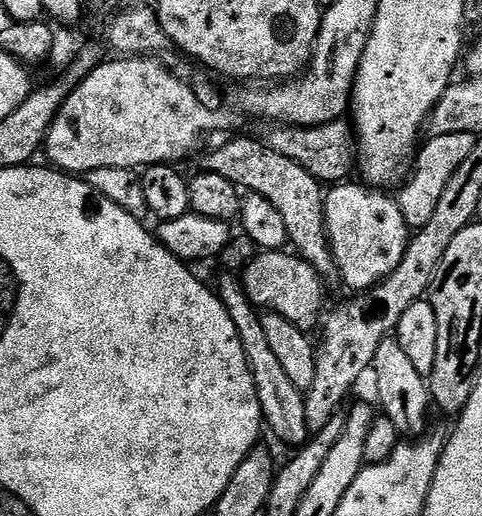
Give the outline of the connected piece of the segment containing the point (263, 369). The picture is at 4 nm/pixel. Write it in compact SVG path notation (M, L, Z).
M231 274L221 275L217 293L221 304L225 304L225 312L229 312L229 320L233 320L233 328L237 328L237 336L241 336L241 348L245 348L247 362L251 365L253 384L257 388L257 400L261 404L266 429L272 430L290 448L304 446L309 437L305 420L305 394L304 391L293 388L289 375L283 371L277 355L271 350L269 339L265 337L260 311L249 300L243 291L242 281L236 275L235 278Z

